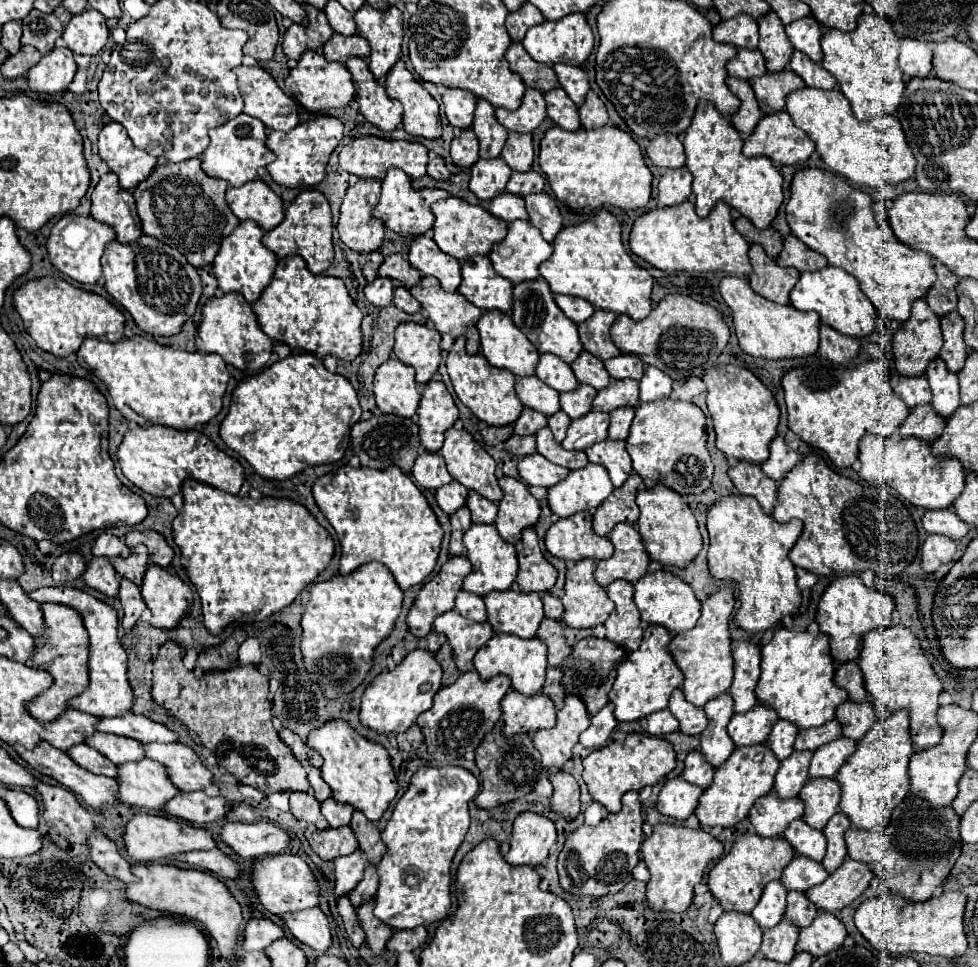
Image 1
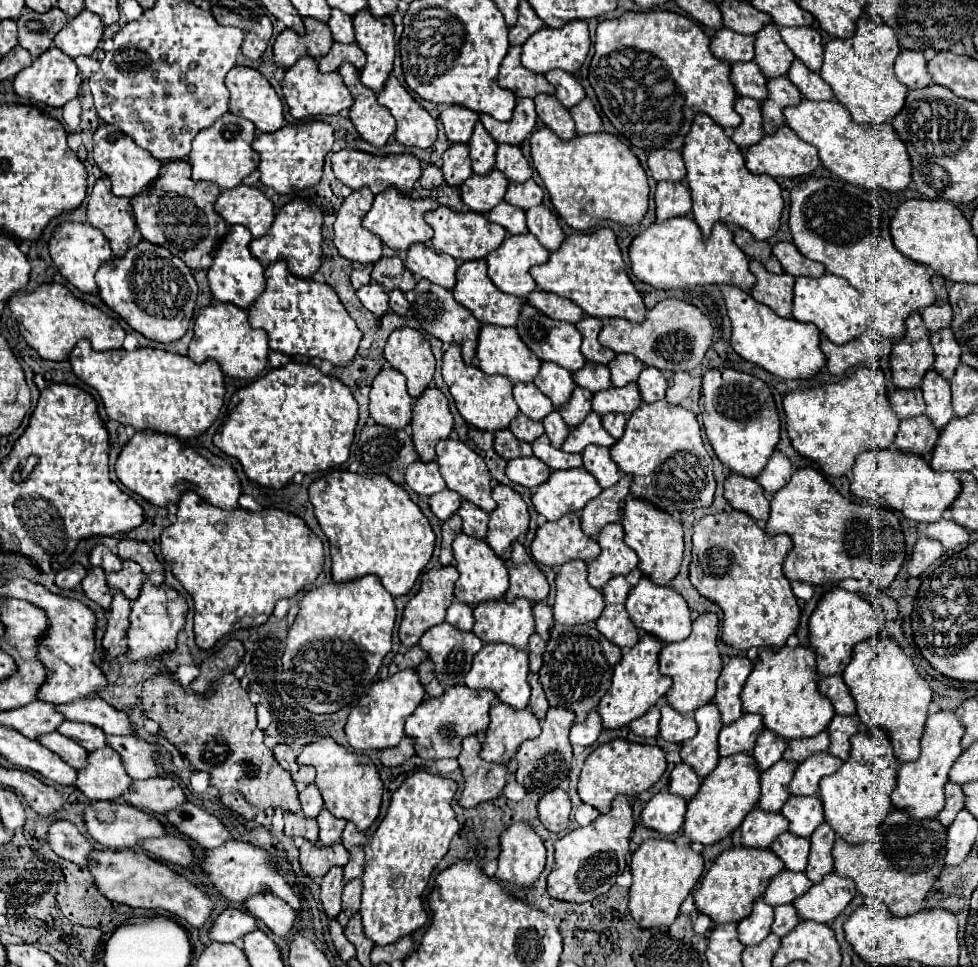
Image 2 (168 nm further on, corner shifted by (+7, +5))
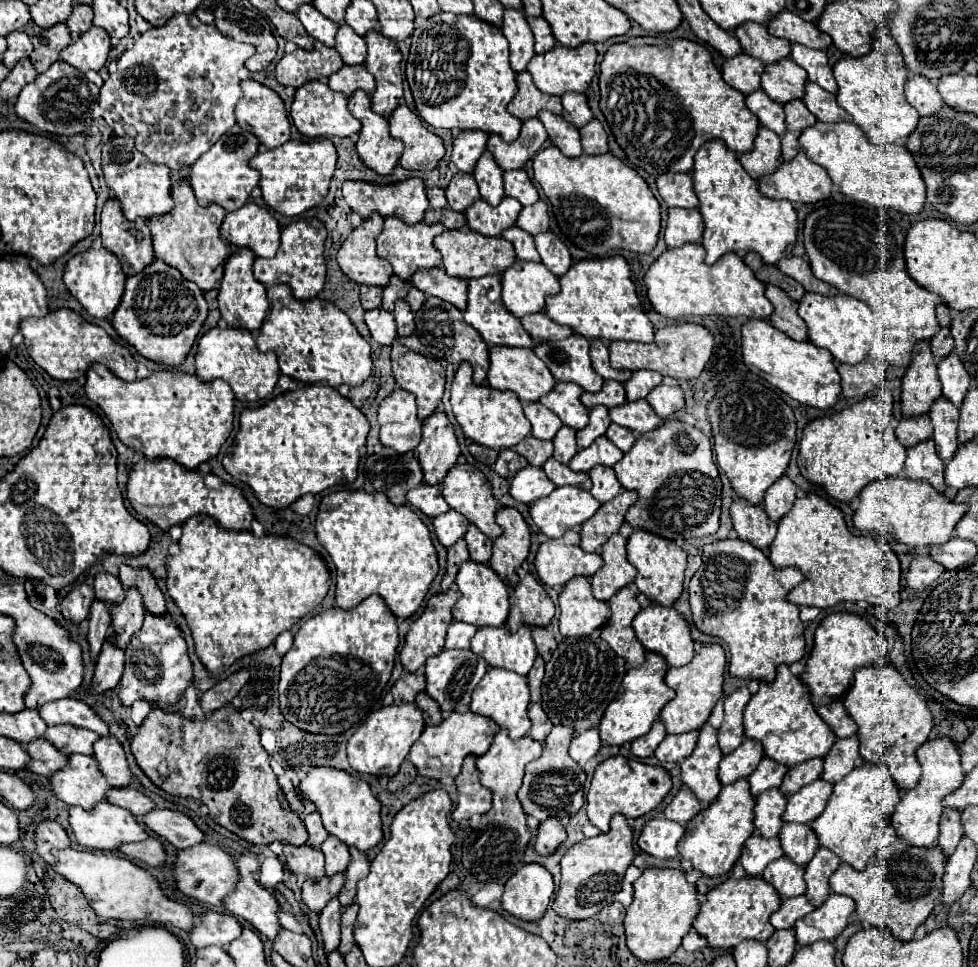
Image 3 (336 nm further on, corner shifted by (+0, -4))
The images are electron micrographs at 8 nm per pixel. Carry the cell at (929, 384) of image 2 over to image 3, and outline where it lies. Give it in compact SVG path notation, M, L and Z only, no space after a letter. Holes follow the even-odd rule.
M940 396L932 406L930 406L930 420L934 426L934 436L932 440L936 442L938 456L948 462L956 448L958 448L958 438L956 438L956 426L958 426L958 406L952 404L948 398Z

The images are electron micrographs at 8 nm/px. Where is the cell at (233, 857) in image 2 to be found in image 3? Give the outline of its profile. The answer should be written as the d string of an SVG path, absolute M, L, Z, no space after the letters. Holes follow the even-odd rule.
M202 842L200 846L192 846L192 850L178 852L174 878L176 878L178 888L186 896L192 896L192 898L206 902L206 904L212 904L212 906L222 906L224 898L228 894L232 894L232 890L236 890L240 872L238 872L238 866L236 866L232 854L228 854L220 846L212 846L212 844Z

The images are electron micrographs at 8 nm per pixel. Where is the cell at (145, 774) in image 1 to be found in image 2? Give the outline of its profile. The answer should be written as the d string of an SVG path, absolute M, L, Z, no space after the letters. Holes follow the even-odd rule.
M111 747L87 753L87 765L77 771L77 781L73 783L91 801L113 801L125 795L129 785L131 779Z

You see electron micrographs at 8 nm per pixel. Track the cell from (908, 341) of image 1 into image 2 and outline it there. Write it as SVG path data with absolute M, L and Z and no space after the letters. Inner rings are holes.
M911 313L907 319L907 333L891 351L893 385L897 389L921 387L923 375L933 367L935 355L929 341L929 331L919 313Z

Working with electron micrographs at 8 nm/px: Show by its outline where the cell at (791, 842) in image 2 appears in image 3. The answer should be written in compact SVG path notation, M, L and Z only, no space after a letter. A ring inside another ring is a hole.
M788 856L772 860L762 876L778 890L782 898L804 894L804 866L796 864Z

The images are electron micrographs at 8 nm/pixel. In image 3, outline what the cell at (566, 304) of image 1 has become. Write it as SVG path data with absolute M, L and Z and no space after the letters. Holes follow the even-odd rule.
M540 310L540 312L536 312L536 314L524 316L524 318L522 318L522 326L530 332L530 336L532 336L534 342L552 340L552 338L566 338L566 336L574 334L572 328L560 326L560 324L552 322L544 310Z

